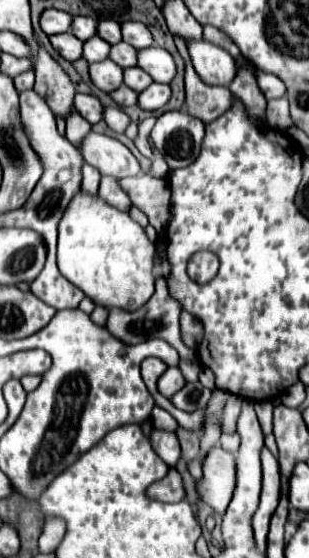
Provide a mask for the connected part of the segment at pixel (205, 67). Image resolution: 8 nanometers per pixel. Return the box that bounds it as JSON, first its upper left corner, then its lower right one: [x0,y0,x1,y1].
[188,40,236,86]

